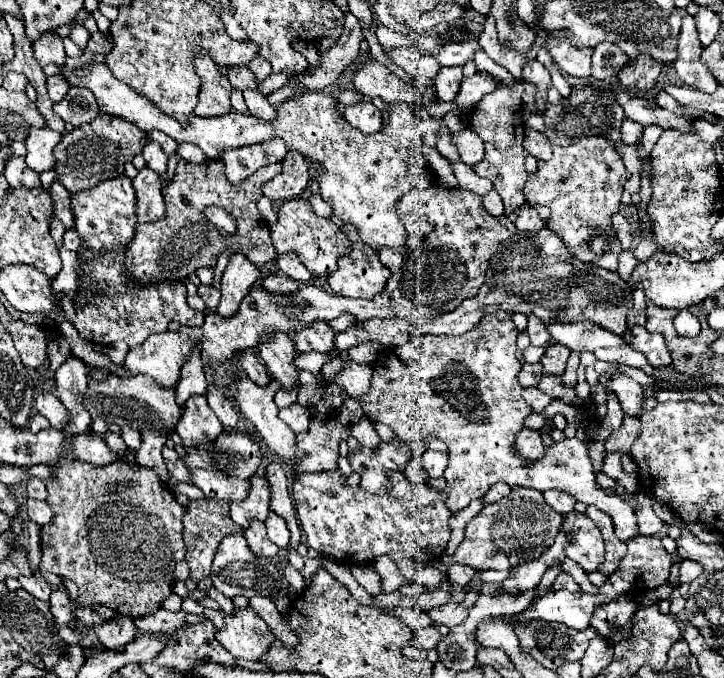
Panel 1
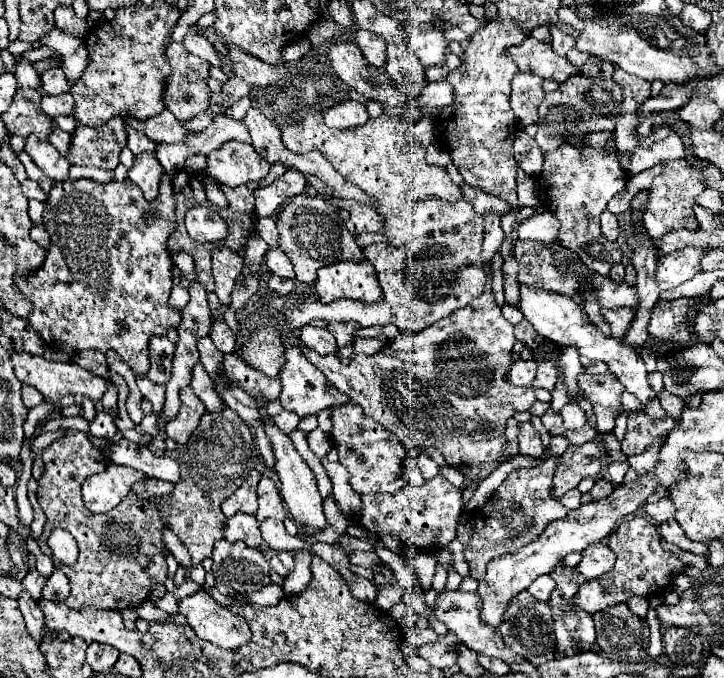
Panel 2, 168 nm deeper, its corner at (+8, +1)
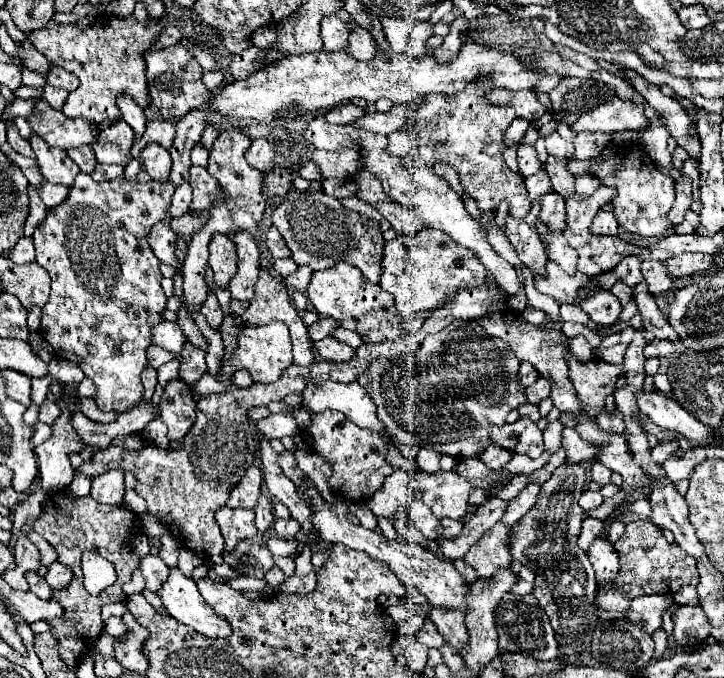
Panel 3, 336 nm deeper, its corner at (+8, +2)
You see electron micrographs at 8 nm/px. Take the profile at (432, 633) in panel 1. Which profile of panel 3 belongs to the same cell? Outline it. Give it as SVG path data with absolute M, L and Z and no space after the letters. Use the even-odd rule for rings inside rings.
M426 620L424 626L422 626L422 630L418 632L418 642L426 644L428 648L440 648L440 646L444 646L444 638L438 634L436 626L430 620Z

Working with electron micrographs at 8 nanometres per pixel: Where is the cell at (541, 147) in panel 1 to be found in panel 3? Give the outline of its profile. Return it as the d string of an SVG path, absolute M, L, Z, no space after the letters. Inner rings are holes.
M518 144L516 154L518 154L518 170L524 178L542 170L542 164L540 164L532 144Z

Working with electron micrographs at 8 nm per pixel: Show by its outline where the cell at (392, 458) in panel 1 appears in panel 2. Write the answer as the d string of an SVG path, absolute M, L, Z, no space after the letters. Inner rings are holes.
M342 405L330 411L332 419L332 443L338 451L338 461L350 473L350 485L356 493L390 493L398 491L408 483L404 473L404 455L406 449L390 431L386 431L380 423L366 417L362 407L358 405Z

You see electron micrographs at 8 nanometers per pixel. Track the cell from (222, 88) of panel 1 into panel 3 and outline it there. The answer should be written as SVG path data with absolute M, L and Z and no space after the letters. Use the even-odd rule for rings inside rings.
M180 44L150 50L144 54L146 60L146 76L148 76L148 88L152 94L152 104L160 110L164 118L184 118L194 108L206 108L210 102L210 90L202 84L202 66L196 62L196 58L182 48Z

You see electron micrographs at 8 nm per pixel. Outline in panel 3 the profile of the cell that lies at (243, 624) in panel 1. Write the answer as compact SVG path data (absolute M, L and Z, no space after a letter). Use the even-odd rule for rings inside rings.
M178 568L170 570L162 592L158 592L168 614L178 622L194 628L196 632L208 638L230 638L232 626L226 618L218 616L210 604L198 592L198 586L192 578L186 578Z

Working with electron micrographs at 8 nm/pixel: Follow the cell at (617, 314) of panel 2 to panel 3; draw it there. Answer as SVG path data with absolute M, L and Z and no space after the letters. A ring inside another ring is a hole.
M604 290L604 292L598 292L598 294L590 296L590 298L586 298L586 302L582 302L580 308L596 324L604 324L604 326L616 324L618 318L620 318L620 312L622 312L622 306L620 306L618 298L610 290Z

